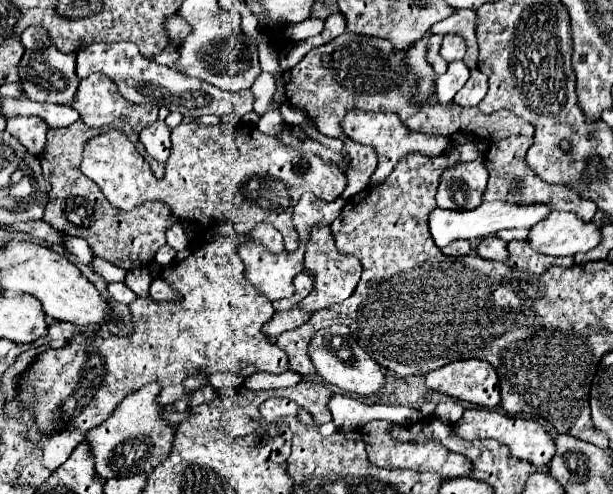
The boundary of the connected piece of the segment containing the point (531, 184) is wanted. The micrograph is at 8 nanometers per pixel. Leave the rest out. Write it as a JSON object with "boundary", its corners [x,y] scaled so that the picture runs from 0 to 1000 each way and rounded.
{"boundary":[[[830,277],[814,289],[804,289],[791,310],[791,334],[798,346],[798,370],[791,383],[788,407],[830,407],[840,415],[896,415],[905,427],[931,427],[948,447],[967,447],[974,431],[974,415],[941,391],[935,391],[922,374],[896,374],[883,366],[869,346],[863,346],[856,330],[856,310],[866,298],[866,277]]]}

